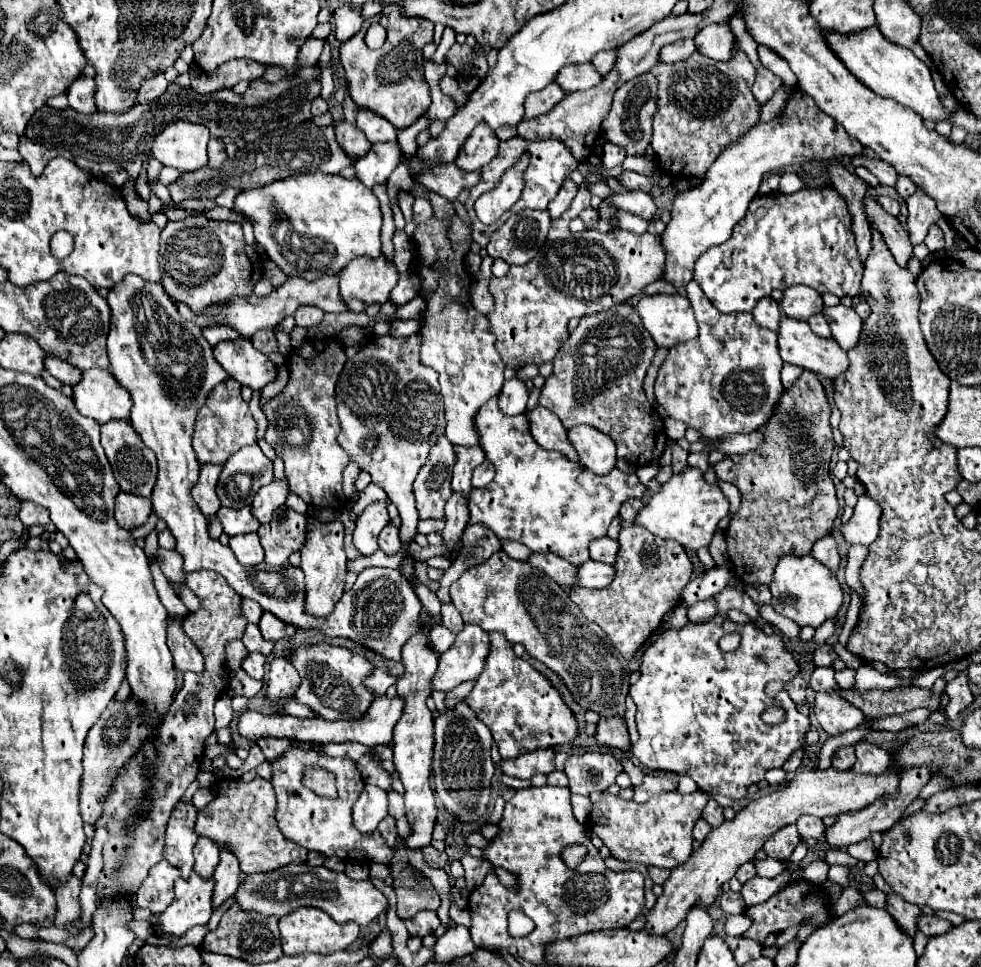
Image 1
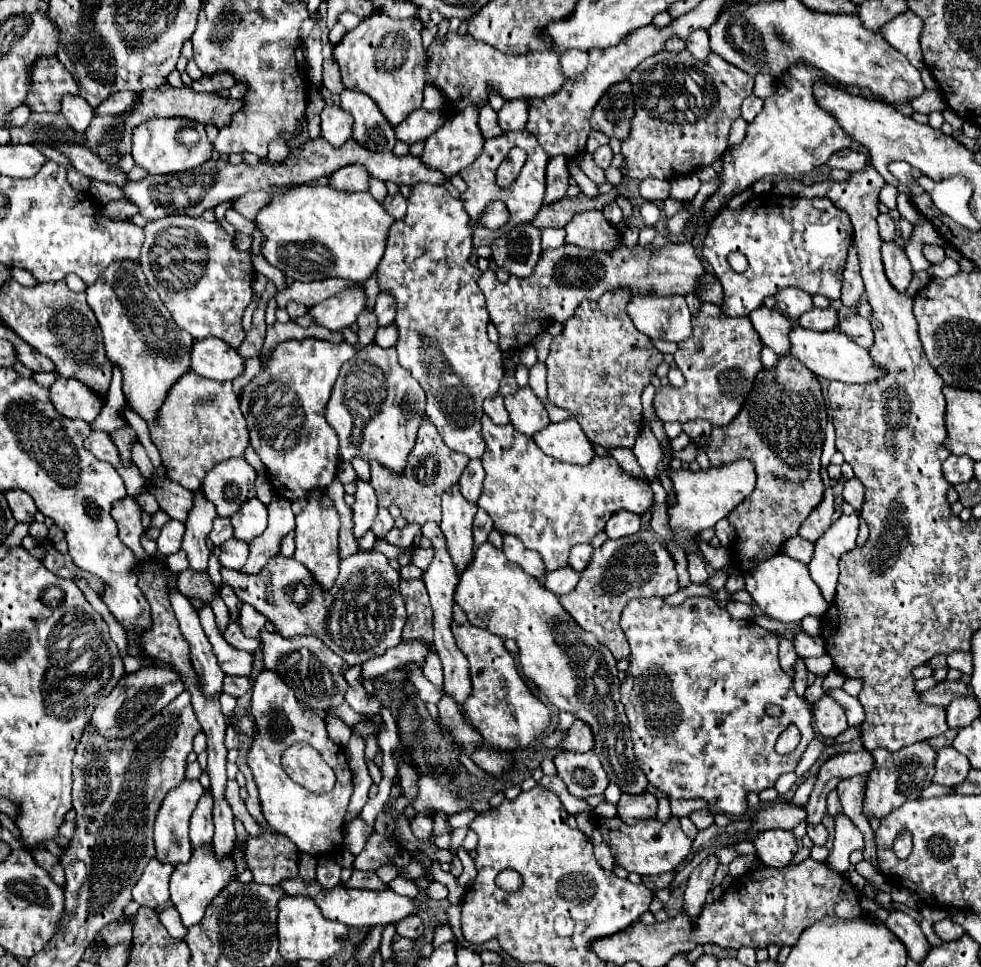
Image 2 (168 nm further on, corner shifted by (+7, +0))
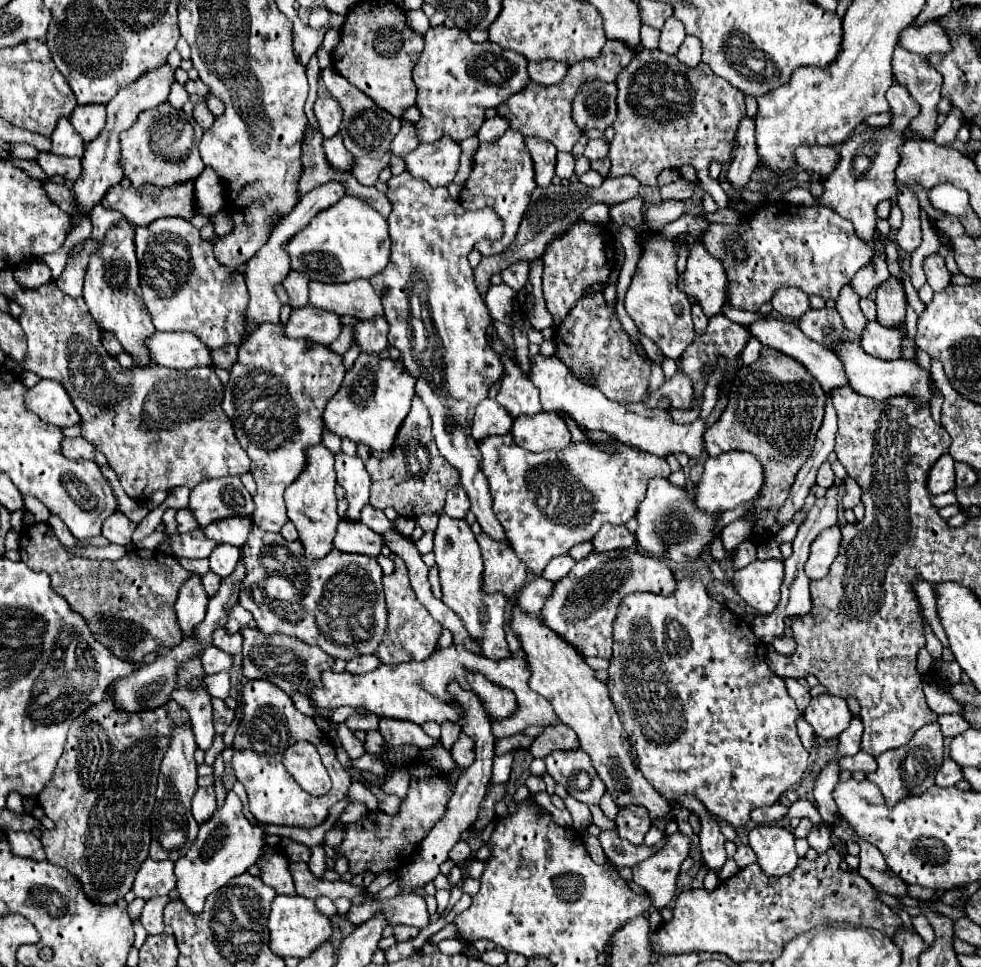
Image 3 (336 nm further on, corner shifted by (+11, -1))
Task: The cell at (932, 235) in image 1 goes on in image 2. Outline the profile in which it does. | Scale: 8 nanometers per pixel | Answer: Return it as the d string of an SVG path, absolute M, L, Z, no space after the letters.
M925 246L923 254L925 254L925 258L927 258L931 264L939 264L939 262L945 258L943 246Z

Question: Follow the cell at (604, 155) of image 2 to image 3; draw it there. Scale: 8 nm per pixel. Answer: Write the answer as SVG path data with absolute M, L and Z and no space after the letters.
M591 139L589 143L587 143L587 147L585 147L585 157L589 159L589 161L595 161L595 159L603 159L605 155L607 155L607 143L603 141L603 139Z

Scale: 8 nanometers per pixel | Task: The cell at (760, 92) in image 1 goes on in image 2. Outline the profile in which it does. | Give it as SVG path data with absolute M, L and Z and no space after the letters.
M751 94L749 98L745 98L745 102L741 104L741 116L751 122L759 112L761 112L761 106L763 106L763 98Z

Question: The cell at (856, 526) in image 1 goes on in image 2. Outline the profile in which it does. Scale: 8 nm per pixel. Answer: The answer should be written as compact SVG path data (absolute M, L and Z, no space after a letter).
M853 512L849 516L841 516L835 520L829 530L815 542L815 554L809 562L811 578L821 586L823 598L831 604L835 598L839 558L855 548L855 538L859 534L859 514Z

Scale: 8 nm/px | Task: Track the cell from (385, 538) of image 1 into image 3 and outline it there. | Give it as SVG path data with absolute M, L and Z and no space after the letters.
M365 505L365 507L361 509L361 519L359 519L359 521L365 523L367 527L371 527L375 533L385 533L385 531L391 529L391 523L387 521L385 513L373 509L371 505Z

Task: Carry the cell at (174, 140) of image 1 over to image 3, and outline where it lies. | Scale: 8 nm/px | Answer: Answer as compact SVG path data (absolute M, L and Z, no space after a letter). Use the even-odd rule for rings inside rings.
M167 103L155 107L155 109L147 109L139 115L137 123L133 123L127 131L123 131L119 135L119 143L121 143L121 167L123 167L123 173L127 179L131 179L131 185L133 187L141 187L145 183L151 183L151 185L157 185L157 187L173 187L173 185L181 185L189 179L195 179L203 169L203 161L201 161L201 155L197 151L197 145L201 141L201 127L197 127L197 123L193 121L193 117L185 115L183 111L177 111L173 107L169 107ZM163 115L163 117L161 117ZM157 119L161 119L157 123ZM185 127L191 127L193 131L193 143L191 147L185 151L185 153L177 153L175 149L171 149L171 155L165 153L163 147L171 147L181 131Z

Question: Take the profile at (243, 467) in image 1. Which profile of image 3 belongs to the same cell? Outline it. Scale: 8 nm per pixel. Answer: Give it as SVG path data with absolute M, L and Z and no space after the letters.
M221 477L203 481L193 487L189 497L189 509L193 511L199 527L205 527L219 519L251 515L255 503L239 477Z

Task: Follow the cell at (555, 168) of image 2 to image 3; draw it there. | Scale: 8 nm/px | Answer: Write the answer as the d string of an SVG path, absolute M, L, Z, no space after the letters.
M525 139L525 145L529 147L533 167L535 167L535 181L539 187L547 187L551 179L555 177L555 155L557 149L551 143L545 143L543 139Z

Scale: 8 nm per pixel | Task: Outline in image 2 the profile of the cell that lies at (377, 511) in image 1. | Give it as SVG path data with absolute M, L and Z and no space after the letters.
M363 480L357 482L355 504L351 506L351 510L353 510L353 524L355 524L353 536L363 538L363 534L373 526L377 518L377 496L369 482L363 482Z

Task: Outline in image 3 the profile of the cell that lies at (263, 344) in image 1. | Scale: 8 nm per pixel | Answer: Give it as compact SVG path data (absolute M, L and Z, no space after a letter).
M229 345L229 347L221 347L219 351L213 351L213 367L221 367L221 369L231 369L231 363L235 363L237 355L237 345Z

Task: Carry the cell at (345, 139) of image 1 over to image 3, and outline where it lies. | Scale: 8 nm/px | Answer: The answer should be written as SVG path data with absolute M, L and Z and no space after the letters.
M321 93L315 101L315 117L319 119L323 137L333 137L339 133L343 111L341 111L341 105L337 103L337 99Z

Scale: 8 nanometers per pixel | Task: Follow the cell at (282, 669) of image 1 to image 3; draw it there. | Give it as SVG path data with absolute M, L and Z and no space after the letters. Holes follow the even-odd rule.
M253 679L243 687L243 719L237 727L233 739L233 773L237 781L243 783L249 797L249 811L259 823L265 825L287 825L287 827L317 827L321 825L331 805L341 801L351 785L351 777L345 767L335 757L333 743L325 737L325 733L315 725L315 721L301 711L297 711L285 691L273 687L273 683L263 679ZM297 741L309 741L317 745L319 755L323 759L325 769L329 769L331 789L323 797L313 797L303 793L303 789L295 783L291 775L287 775L281 759L289 745Z

